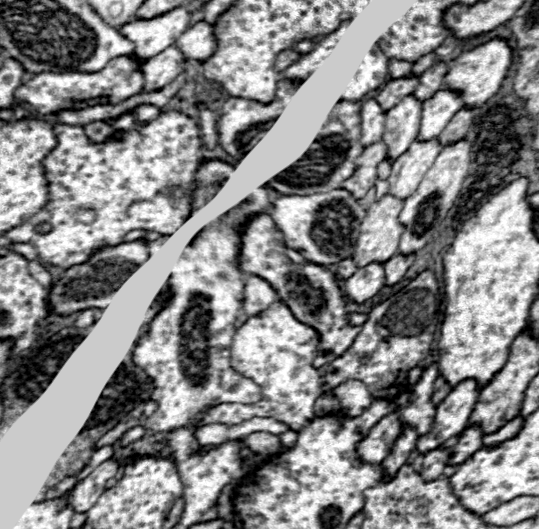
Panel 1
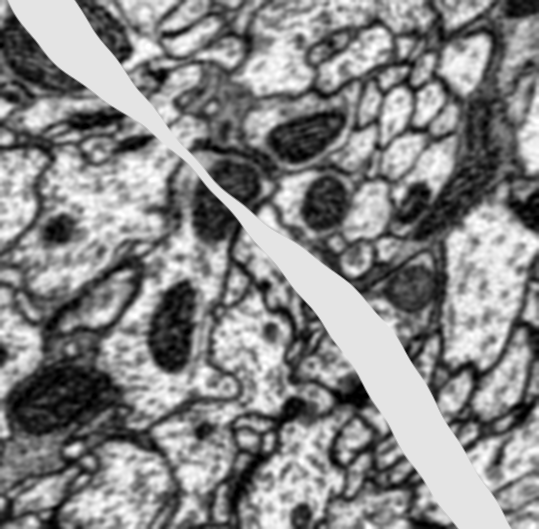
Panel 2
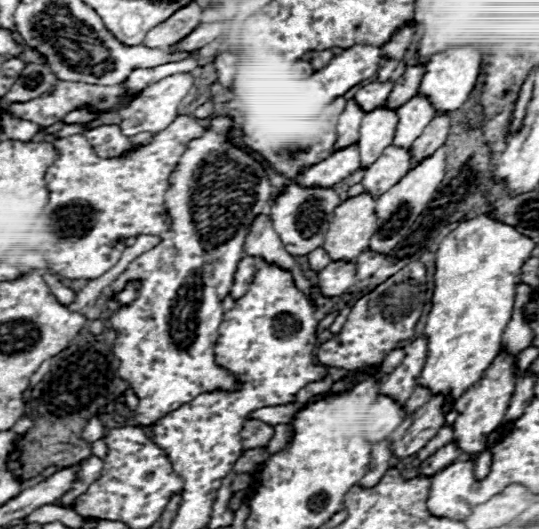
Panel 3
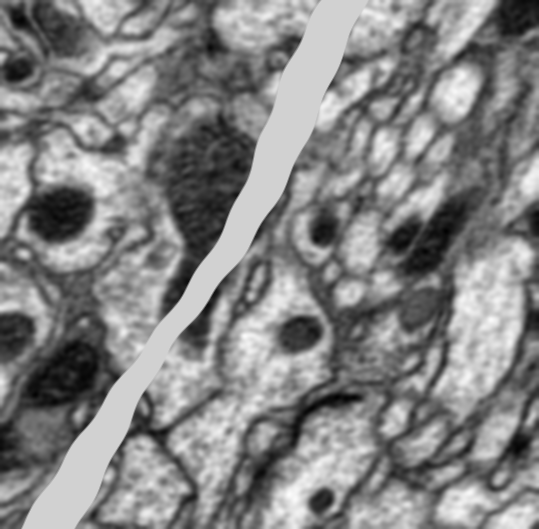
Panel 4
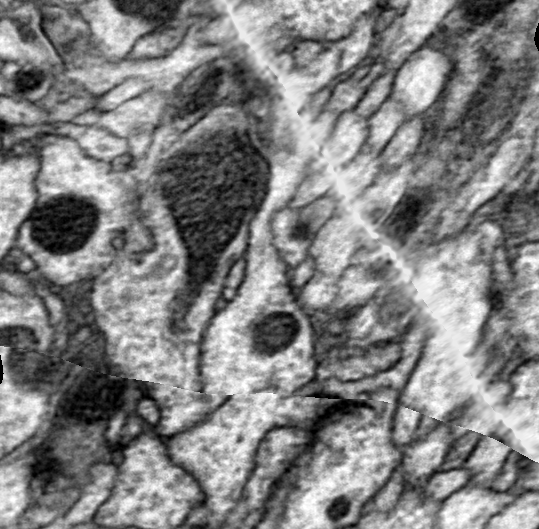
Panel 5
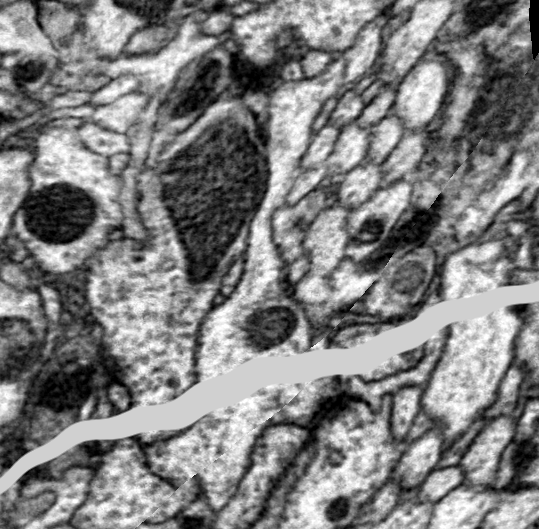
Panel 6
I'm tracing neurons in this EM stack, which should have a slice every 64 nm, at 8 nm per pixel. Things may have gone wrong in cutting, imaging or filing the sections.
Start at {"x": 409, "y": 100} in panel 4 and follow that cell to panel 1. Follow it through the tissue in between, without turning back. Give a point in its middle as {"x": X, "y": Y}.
{"x": 434, "y": 78}

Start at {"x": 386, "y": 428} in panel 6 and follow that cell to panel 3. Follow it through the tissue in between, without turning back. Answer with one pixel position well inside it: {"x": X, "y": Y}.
{"x": 304, "y": 485}

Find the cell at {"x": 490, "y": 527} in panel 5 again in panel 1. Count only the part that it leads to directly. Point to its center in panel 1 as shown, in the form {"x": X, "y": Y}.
{"x": 523, "y": 508}

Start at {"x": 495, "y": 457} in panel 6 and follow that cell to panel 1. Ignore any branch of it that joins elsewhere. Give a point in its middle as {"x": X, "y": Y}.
{"x": 500, "y": 401}

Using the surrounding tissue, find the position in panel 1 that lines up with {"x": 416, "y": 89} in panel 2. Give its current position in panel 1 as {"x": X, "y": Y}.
{"x": 419, "y": 110}

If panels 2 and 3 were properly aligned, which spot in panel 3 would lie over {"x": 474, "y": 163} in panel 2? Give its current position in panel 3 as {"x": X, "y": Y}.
{"x": 468, "y": 167}

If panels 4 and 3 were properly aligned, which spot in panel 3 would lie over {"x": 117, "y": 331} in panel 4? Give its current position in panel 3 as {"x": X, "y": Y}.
{"x": 127, "y": 336}

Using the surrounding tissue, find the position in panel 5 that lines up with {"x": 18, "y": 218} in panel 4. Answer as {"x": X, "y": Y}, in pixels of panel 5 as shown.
{"x": 21, "y": 229}

